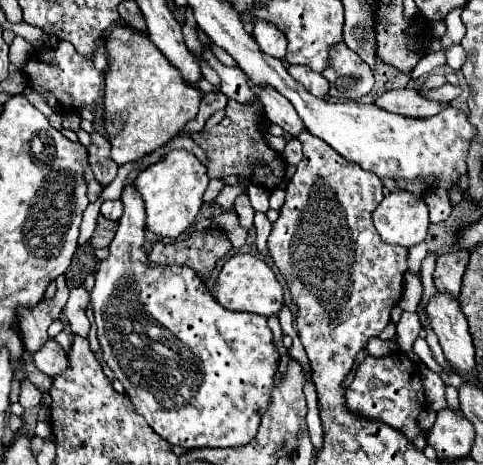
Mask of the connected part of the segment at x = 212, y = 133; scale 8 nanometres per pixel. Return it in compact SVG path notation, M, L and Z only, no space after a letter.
M235 100L227 102L227 114L225 118L209 128L209 132L203 138L203 132L193 134L193 142L199 144L207 158L209 158L209 178L221 178L221 176L243 176L249 178L253 184L263 186L265 190L275 190L279 186L279 182L285 176L285 162L281 158L281 154L277 154L275 150L271 150L267 146L267 142L263 140L263 134L259 130L259 118L261 118L261 106L253 104L253 106L245 106L239 104Z

